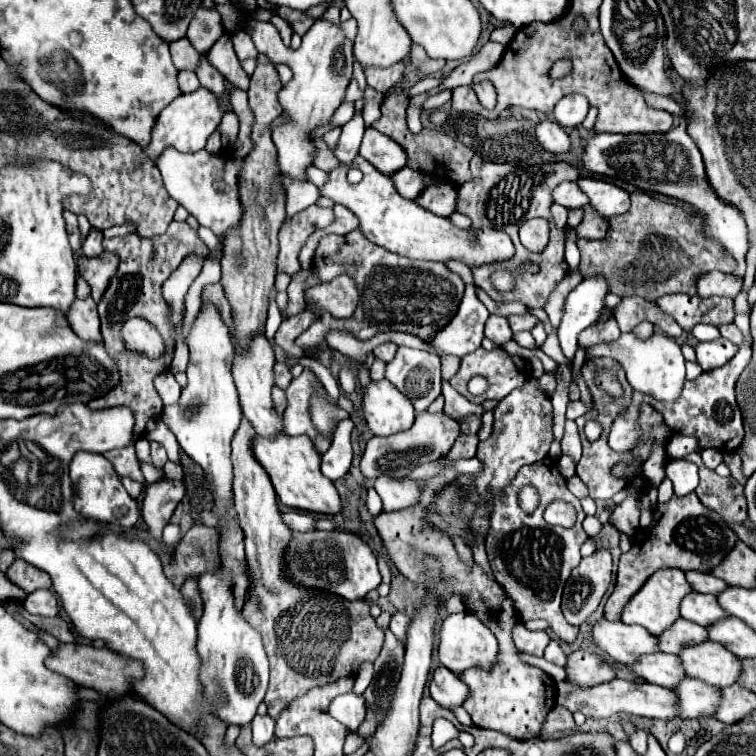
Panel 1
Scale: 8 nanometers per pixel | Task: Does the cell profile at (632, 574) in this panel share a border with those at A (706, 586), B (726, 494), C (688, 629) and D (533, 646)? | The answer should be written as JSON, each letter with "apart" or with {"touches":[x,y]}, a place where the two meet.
{"A":{"touches":[699,571]},"B":{"touches":[712,509]},"C":"apart","D":"apart"}

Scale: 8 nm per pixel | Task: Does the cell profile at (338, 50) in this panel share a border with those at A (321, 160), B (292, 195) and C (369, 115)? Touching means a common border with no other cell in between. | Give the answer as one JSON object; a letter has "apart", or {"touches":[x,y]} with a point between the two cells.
{"A":{"touches":[316,153]},"B":{"touches":[294,178]},"C":"apart"}

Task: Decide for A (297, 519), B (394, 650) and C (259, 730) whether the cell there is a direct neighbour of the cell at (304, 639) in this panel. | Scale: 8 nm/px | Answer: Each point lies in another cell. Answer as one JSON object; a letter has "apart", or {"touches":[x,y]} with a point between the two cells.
{"A":{"touches":[284,522]},"B":{"touches":[381,648]},"C":{"touches":[270,717]}}

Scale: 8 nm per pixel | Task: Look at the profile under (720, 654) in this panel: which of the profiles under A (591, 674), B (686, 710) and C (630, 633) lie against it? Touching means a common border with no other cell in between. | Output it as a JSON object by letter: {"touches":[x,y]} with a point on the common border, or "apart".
{"A":"apart","B":{"touches":[705,682]},"C":"apart"}

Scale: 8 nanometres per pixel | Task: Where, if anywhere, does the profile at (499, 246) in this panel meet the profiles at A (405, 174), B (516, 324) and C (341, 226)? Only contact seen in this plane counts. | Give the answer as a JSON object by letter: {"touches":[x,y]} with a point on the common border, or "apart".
{"A":{"touches":[398,191]},"B":"apart","C":{"touches":[351,211]}}

